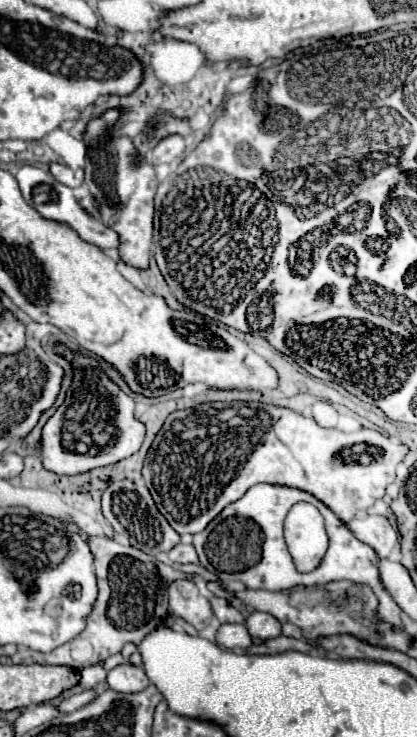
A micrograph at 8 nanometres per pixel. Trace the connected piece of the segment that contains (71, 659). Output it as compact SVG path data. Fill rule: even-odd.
M88 538L88 546L94 554L94 566L96 566L98 590L100 590L96 606L88 618L88 628L74 640L58 646L48 654L34 652L30 648L18 648L18 652L12 656L14 664L60 664L60 666L70 666L74 670L82 670L86 666L106 660L112 654L118 654L128 642L140 644L168 616L168 612L160 612L160 588L166 588L170 582L178 578L192 578L190 574L178 572L158 562L156 558L146 556L138 548L118 544L110 538ZM112 594L116 594L116 610L126 610L122 616L116 618L116 624L106 614Z

